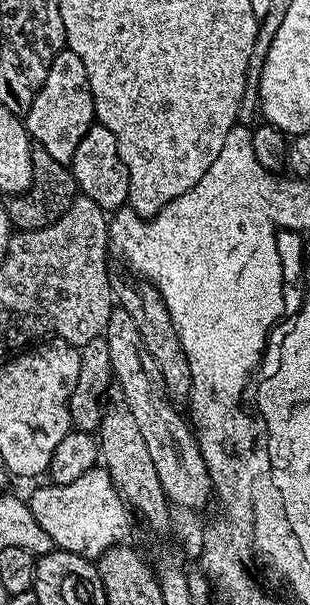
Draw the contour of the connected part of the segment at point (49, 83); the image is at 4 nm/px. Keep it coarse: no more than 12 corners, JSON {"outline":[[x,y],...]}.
{"outline":[[77,54],[53,58],[25,123],[28,136],[70,165],[96,123]]}

